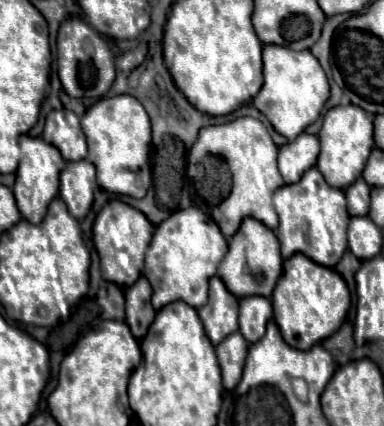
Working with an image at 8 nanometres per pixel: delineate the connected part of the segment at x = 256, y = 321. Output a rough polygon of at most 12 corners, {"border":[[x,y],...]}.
{"border":[[266,297],[240,299],[240,333],[258,341],[272,317]]}

